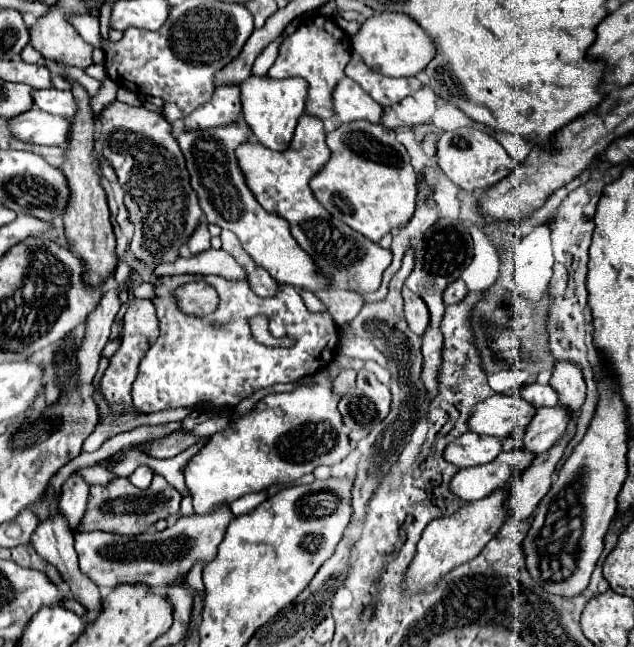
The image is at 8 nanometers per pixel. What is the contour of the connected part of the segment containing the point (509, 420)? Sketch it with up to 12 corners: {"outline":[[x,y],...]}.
{"outline":[[519,394],[479,402],[475,434],[507,438],[525,432],[537,408]]}

